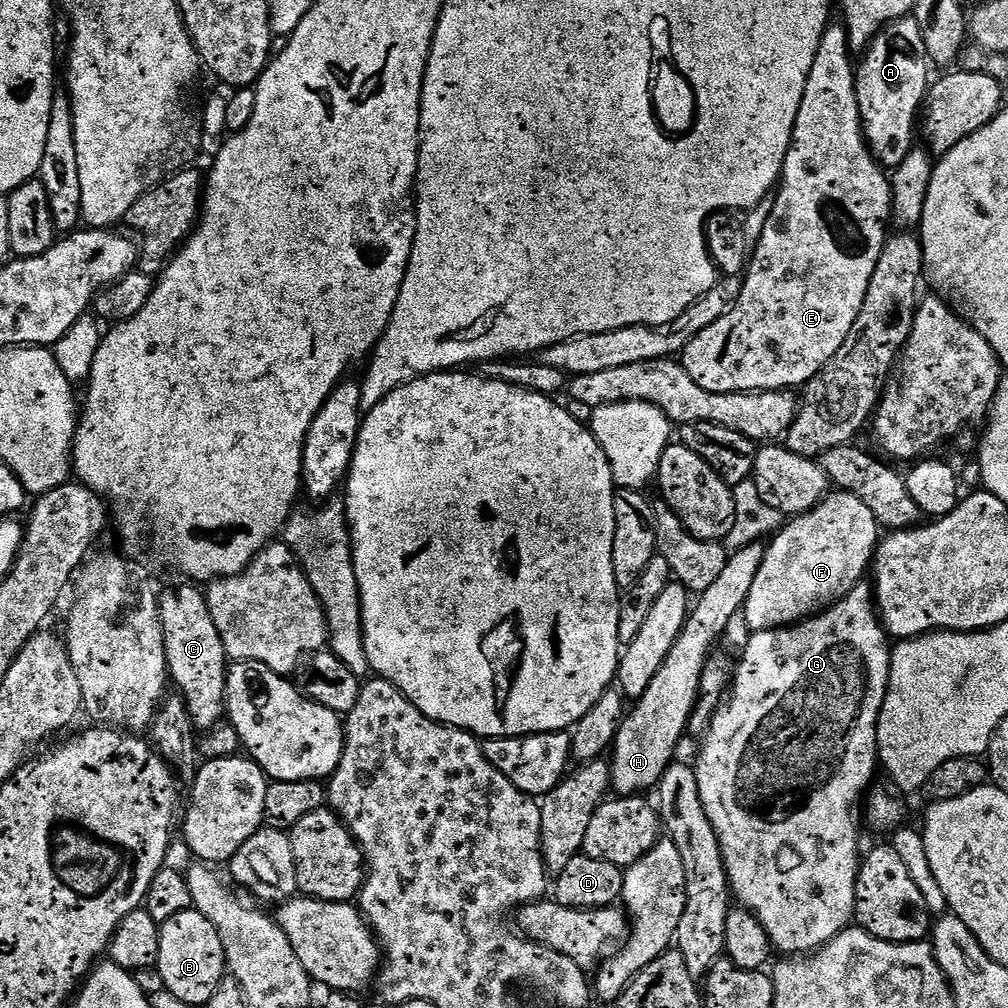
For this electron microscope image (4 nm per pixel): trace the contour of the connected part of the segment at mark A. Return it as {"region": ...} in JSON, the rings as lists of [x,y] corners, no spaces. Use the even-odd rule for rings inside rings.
{"region":[[[906,15],[881,29],[860,61],[856,72],[856,97],[860,121],[864,123],[864,139],[879,164],[895,170],[914,151],[912,135],[915,132],[917,135],[918,113],[930,87],[930,59],[915,16]]]}

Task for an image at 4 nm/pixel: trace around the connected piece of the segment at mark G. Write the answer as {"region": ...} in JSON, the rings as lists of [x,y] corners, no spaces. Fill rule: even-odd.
{"region":[[[866,580],[859,582],[851,589],[841,600],[837,600],[835,604],[826,608],[824,611],[817,613],[811,617],[807,617],[803,622],[797,623],[793,626],[782,626],[773,628],[769,632],[752,632],[749,638],[749,645],[743,656],[739,657],[738,664],[740,664],[740,676],[733,677],[732,685],[730,688],[730,695],[727,697],[726,703],[717,709],[715,716],[712,718],[710,727],[703,733],[704,745],[700,748],[700,761],[694,764],[694,769],[697,776],[698,794],[700,795],[702,806],[706,810],[706,814],[710,818],[710,822],[716,831],[716,837],[720,843],[722,850],[722,858],[726,866],[726,874],[728,875],[728,886],[733,897],[736,896],[743,907],[751,909],[756,913],[756,917],[762,922],[764,929],[768,934],[769,945],[773,949],[776,948],[780,954],[808,954],[817,948],[821,948],[823,944],[829,942],[836,937],[839,932],[843,932],[845,928],[853,923],[856,914],[856,874],[860,870],[860,861],[862,857],[859,854],[858,840],[861,836],[861,829],[856,829],[856,803],[861,803],[862,797],[869,791],[870,785],[868,783],[872,780],[872,775],[875,774],[876,768],[878,769],[878,745],[876,743],[876,727],[880,721],[880,711],[884,705],[886,694],[888,693],[890,669],[892,668],[891,656],[891,643],[890,636],[887,629],[882,625],[881,617],[878,613],[878,608],[875,603],[875,595],[873,585]],[[757,808],[764,808],[767,814],[761,814]]]}

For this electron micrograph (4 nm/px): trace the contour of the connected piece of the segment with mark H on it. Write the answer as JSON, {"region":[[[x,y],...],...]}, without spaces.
{"region":[[[757,542],[737,547],[729,555],[726,570],[722,570],[714,586],[699,593],[697,600],[700,601],[691,605],[688,621],[680,631],[678,642],[674,642],[674,650],[670,650],[666,662],[662,662],[662,670],[658,670],[654,682],[646,686],[646,694],[642,694],[625,715],[624,725],[618,730],[616,743],[610,749],[611,787],[618,790],[620,796],[644,794],[647,788],[655,789],[664,772],[677,759],[676,747],[684,731],[689,731],[692,711],[700,699],[700,679],[710,664],[708,655],[712,647],[717,647],[730,618],[742,611],[750,586],[754,586],[754,578],[758,578],[765,551],[765,545]]]}

